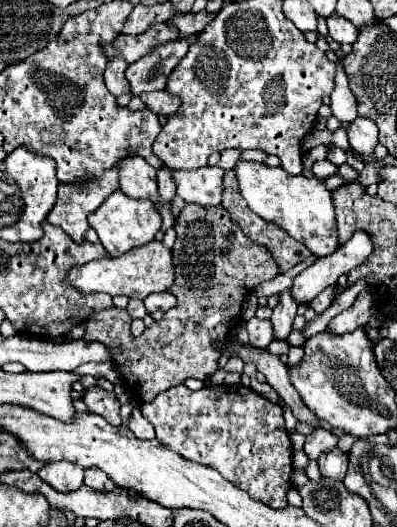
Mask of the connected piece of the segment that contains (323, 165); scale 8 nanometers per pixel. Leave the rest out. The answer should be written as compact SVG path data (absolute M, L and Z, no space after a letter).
M324 159L324 161L316 161L314 167L312 167L312 171L314 171L314 175L318 179L326 179L330 175L336 175L338 173L338 167L334 167L328 159Z

